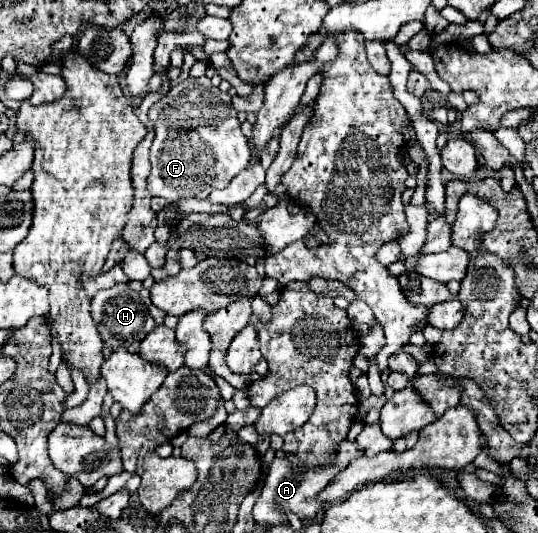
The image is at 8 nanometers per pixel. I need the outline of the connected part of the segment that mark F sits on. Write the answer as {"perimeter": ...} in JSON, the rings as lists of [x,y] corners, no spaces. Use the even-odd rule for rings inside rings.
{"perimeter":[[[200,77],[200,79],[188,79],[182,85],[174,87],[174,91],[164,97],[164,101],[158,101],[150,107],[148,117],[154,125],[156,137],[150,147],[150,175],[148,175],[148,189],[152,197],[164,197],[166,201],[178,201],[178,199],[206,199],[210,191],[214,189],[224,189],[238,171],[242,171],[248,161],[250,161],[250,149],[248,149],[248,139],[240,131],[240,121],[236,115],[226,113],[236,113],[232,107],[230,95],[212,87],[210,79]],[[164,119],[164,131],[168,131],[168,139],[160,139],[160,121]]]}

